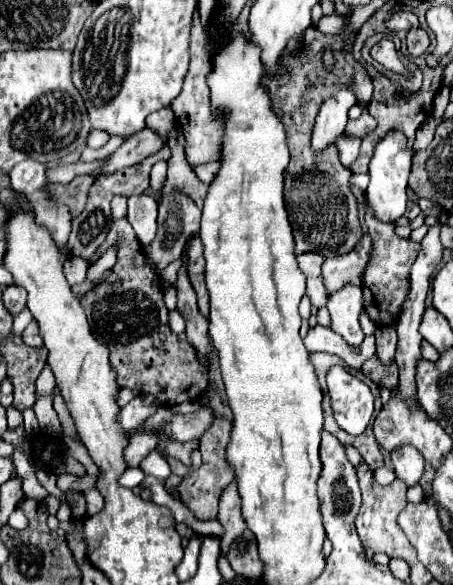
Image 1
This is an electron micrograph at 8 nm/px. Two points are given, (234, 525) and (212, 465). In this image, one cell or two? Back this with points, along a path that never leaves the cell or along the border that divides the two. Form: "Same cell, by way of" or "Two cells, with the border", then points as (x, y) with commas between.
Two cells, with the border (217, 520), (217, 516), (219, 513), (219, 500), (221, 494), (224, 492), (224, 489), (226, 489), (226, 487), (232, 481), (235, 480)

